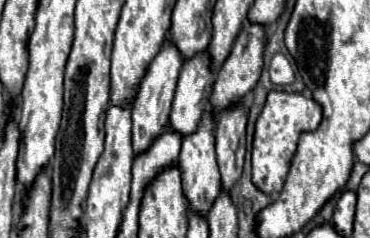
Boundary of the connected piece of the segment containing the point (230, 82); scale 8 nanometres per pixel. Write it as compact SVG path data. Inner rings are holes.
M244 23L244 27L240 29L240 33L232 45L230 55L226 57L226 61L218 69L212 99L210 99L212 107L222 111L228 105L232 105L234 101L244 99L246 93L254 89L256 81L260 79L262 65L264 65L264 49L266 49L266 27L262 23Z

